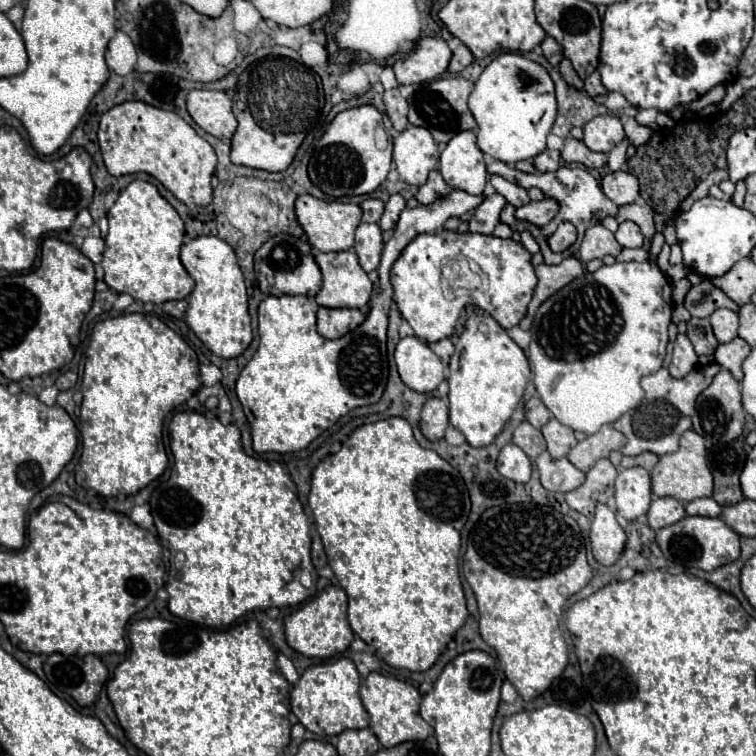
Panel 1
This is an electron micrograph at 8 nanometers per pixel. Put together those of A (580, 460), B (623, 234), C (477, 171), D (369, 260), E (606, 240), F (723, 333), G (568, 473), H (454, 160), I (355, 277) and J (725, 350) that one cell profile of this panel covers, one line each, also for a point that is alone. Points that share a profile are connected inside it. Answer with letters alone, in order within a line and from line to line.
A
B
C H
D
E
F
G
I
J

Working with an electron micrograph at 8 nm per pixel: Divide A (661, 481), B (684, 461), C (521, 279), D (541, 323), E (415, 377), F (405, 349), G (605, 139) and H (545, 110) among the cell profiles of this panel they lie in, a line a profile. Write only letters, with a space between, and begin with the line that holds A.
A B
C
D
E F
G
H

